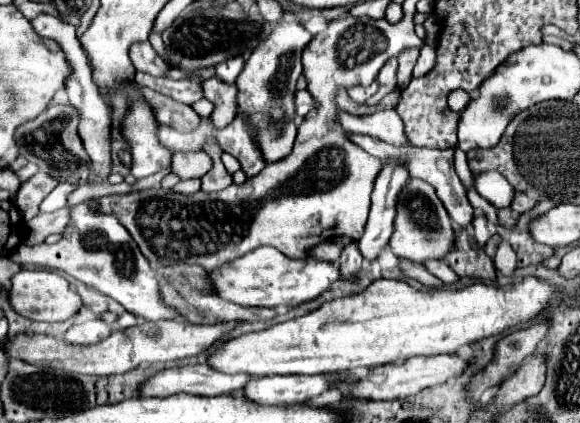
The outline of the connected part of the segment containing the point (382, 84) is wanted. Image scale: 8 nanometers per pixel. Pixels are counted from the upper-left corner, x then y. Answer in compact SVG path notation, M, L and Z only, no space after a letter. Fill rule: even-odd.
M393 56L393 60L389 60L389 64L385 64L385 68L381 68L379 76L377 76L377 82L379 82L379 90L375 96L369 98L367 104L377 104L383 96L387 96L389 92L393 92L397 88L397 78L395 78L395 72L397 72L397 58Z

